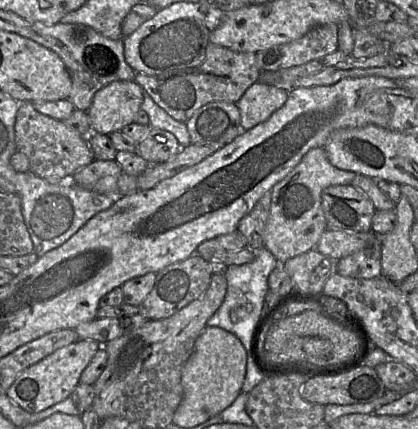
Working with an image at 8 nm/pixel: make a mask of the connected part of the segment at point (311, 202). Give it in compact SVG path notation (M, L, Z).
M315 147L272 187L271 206L264 230L264 247L272 253L279 264L315 248L328 228L321 206L322 191L333 185L349 185L356 175L355 172L333 166L324 147Z

